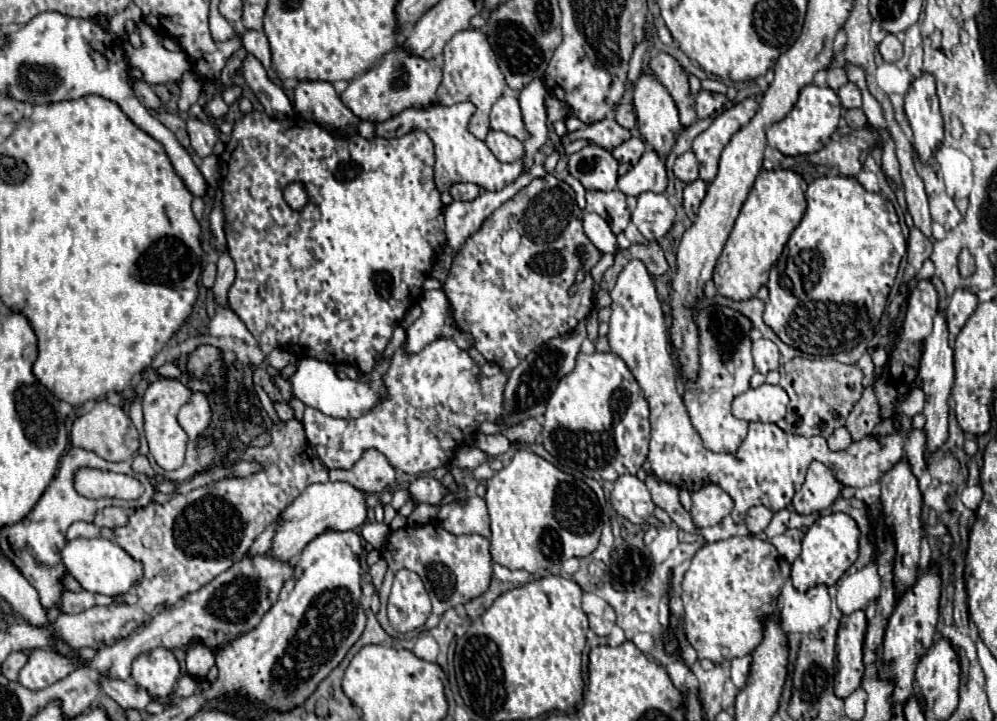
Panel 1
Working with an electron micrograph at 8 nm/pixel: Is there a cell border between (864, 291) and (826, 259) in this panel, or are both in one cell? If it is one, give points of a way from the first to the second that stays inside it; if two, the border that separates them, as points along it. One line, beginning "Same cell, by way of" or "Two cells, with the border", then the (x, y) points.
Same cell, by way of (846, 273)

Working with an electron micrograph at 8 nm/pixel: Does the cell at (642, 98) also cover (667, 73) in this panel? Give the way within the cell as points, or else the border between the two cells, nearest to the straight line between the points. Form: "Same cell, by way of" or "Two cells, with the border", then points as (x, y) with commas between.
Two cells, with the border (646, 68), (661, 81), (661, 84), (665, 86), (673, 97), (684, 128)

